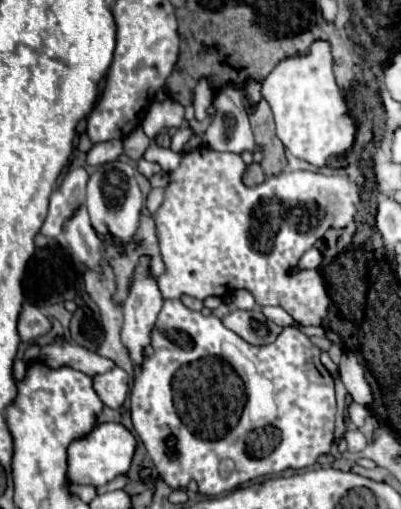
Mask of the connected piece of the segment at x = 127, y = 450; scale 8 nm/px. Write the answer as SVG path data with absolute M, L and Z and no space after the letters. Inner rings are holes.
M97 423L87 435L75 439L67 449L67 479L71 485L105 485L129 469L135 451L135 437L121 423Z

